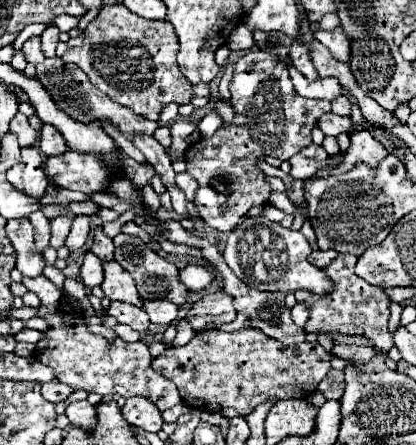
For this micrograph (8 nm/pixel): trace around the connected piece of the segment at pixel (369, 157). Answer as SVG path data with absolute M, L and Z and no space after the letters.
M360 129L360 131L354 131L350 135L352 139L352 145L350 149L346 151L346 155L342 157L342 165L336 167L336 169L322 169L318 171L316 177L328 177L328 175L340 175L340 173L346 173L350 171L358 161L370 165L370 167L378 167L378 163L388 155L388 151L366 131L366 129Z

